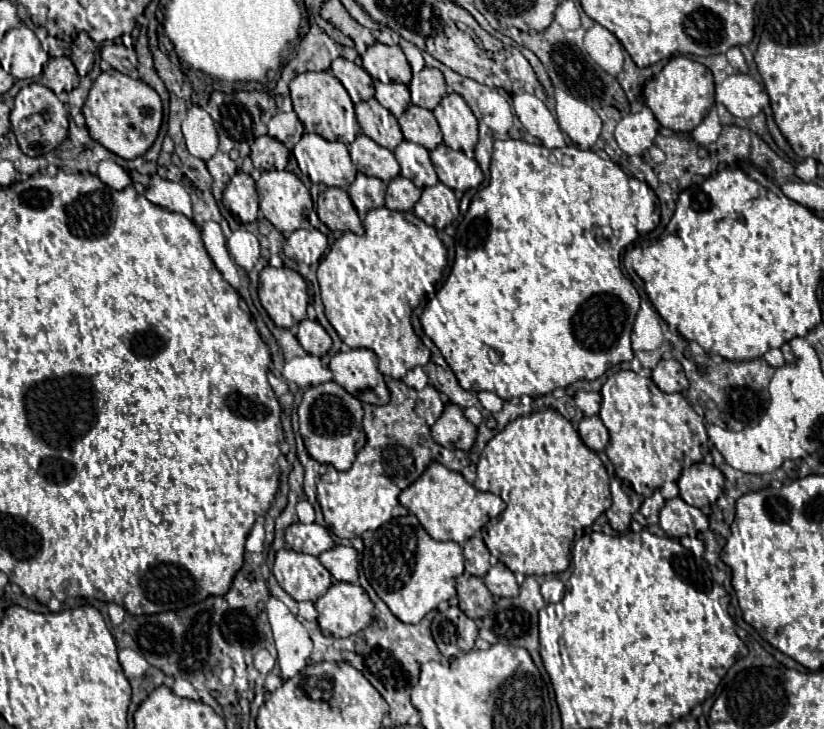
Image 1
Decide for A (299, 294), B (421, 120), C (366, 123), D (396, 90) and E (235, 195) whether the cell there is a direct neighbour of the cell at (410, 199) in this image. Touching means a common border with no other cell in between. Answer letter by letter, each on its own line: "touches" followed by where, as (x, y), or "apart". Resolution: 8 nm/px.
A: apart
B: apart
C: apart
D: apart
E: apart

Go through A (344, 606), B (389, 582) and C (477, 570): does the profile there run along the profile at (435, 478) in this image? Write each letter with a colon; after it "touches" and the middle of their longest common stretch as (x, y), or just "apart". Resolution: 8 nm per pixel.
A: apart
B: touches (429, 533)
C: touches (470, 537)

